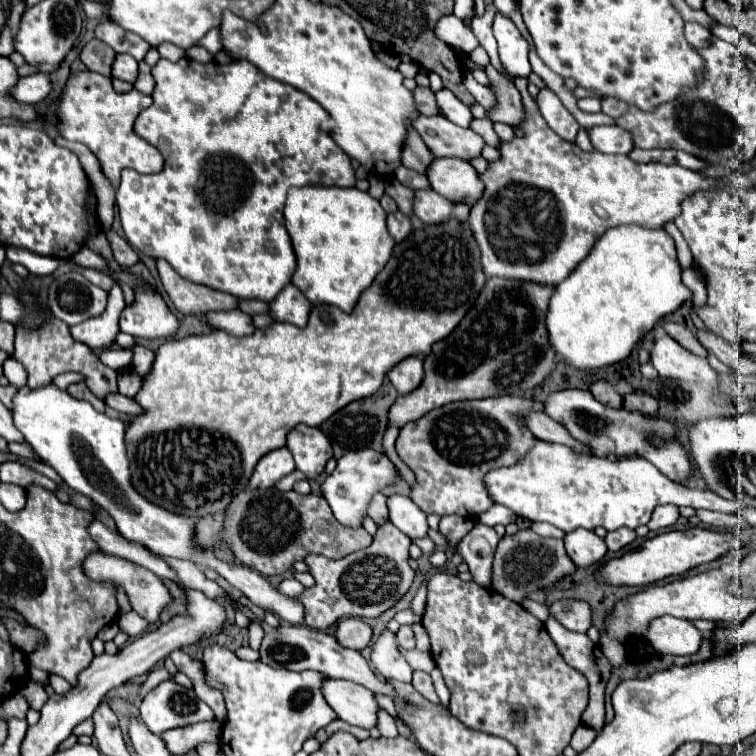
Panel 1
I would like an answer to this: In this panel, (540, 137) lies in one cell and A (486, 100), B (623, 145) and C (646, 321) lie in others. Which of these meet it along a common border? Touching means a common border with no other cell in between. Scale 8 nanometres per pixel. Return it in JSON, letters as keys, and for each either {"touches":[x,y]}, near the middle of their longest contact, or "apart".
{"A":"apart","B":{"touches":[609,153]},"C":{"touches":[600,236]}}

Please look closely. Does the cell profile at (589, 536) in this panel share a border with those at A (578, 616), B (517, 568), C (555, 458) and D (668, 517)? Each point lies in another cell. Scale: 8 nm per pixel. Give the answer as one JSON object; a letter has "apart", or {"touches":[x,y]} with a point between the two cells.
{"A":"apart","B":{"touches":[568,554]},"C":{"touches":[580,527]},"D":"apart"}

